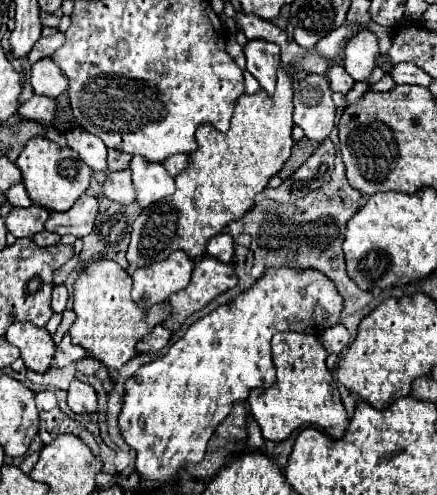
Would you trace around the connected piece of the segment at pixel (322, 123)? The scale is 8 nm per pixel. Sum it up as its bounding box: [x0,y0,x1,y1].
[293,74,335,142]

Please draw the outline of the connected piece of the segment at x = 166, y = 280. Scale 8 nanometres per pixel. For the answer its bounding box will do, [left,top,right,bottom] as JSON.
[131,252,193,308]

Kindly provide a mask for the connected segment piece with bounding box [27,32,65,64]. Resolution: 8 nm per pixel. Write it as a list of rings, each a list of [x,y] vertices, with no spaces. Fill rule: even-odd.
[[[61,32],[53,34],[53,36],[47,36],[47,38],[43,38],[43,36],[41,36],[41,38],[35,42],[33,50],[29,52],[27,60],[29,60],[31,64],[35,64],[35,62],[37,62],[37,60],[41,60],[41,58],[53,56],[53,54],[55,54],[55,50],[63,44],[63,40],[65,40],[65,36],[63,36]]]

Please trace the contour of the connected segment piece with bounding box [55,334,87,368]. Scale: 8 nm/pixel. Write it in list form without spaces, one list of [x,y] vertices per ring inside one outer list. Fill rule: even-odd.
[[[65,334],[63,340],[61,340],[59,346],[57,346],[55,364],[61,368],[61,366],[67,366],[67,364],[71,364],[71,362],[77,362],[77,360],[81,360],[81,358],[85,358],[85,356],[87,356],[87,352],[85,352],[81,346],[75,346],[75,344],[71,342],[71,336]]]

